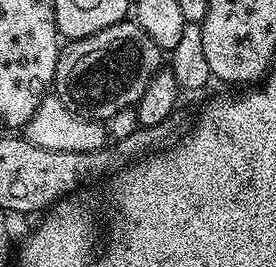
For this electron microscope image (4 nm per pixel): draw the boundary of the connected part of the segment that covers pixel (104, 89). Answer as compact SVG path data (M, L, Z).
M126 19L97 34L89 34L80 40L67 40L59 49L53 92L61 98L61 102L65 102L69 111L76 112L84 118L107 122L110 121L110 116L115 116L126 108L127 111L134 109L141 94L145 94L149 82L160 72L164 64L164 49L159 48L157 42L153 42L153 38L149 38L149 34L145 34L145 30L141 30L139 24Z

